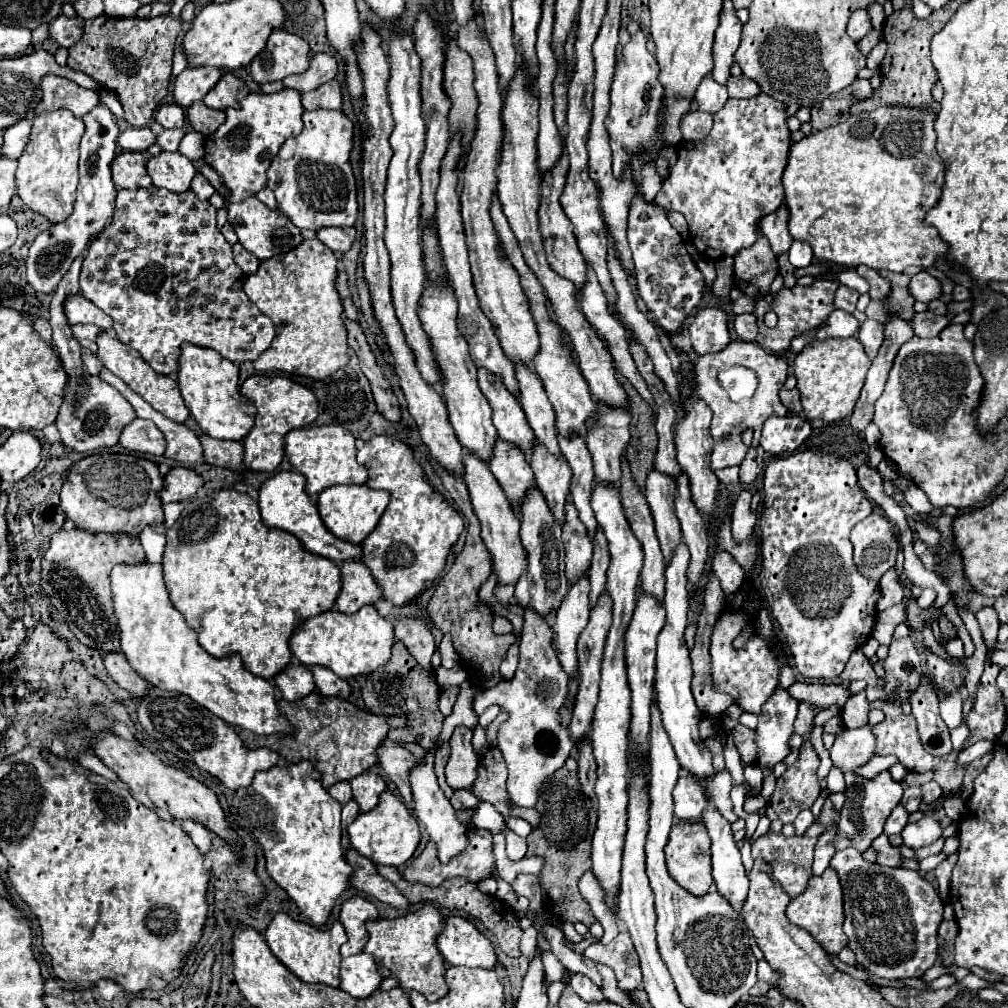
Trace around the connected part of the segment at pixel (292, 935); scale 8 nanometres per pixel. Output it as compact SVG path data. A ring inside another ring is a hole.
M278 913L268 929L264 931L266 943L270 951L282 961L284 967L288 967L300 981L304 983L322 983L330 987L340 987L340 947L346 943L346 931L340 921L328 925L328 927L314 927L308 923L298 923L286 913Z

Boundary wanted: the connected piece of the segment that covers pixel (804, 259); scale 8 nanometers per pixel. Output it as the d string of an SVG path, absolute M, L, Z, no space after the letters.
M794 241L788 253L790 253L790 263L794 267L808 267L814 259L814 253L806 241Z

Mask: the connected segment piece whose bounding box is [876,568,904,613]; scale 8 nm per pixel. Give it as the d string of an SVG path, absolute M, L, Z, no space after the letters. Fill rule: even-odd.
M892 568L882 576L882 595L876 605L878 613L902 601L903 590L901 581L898 580L895 570Z

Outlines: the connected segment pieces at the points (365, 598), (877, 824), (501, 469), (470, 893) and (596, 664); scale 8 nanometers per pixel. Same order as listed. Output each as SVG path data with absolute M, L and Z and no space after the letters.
M360 561L342 563L342 591L336 599L340 613L356 613L364 605L374 605L382 597L382 589L374 581L370 569Z
M888 771L876 775L874 779L866 781L854 773L846 773L846 805L840 811L840 821L838 821L838 833L834 837L834 847L836 851L854 847L858 851L866 851L872 847L872 841L882 833L884 823L892 809L900 803L902 799L902 787L898 781L890 777Z
M496 439L488 465L494 477L498 479L498 483L502 485L510 503L518 509L520 499L524 497L524 491L536 485L526 453L522 453L522 449L518 449L516 445L510 445L508 441Z
M377 865L377 870L382 877L386 877L388 881L392 881L412 903L424 903L424 901L432 901L432 903L438 903L442 907L448 907L448 909L462 909L466 913L472 913L472 917L480 919L484 923L484 927L494 933L494 937L498 939L498 945L500 949L510 955L510 957L520 957L520 939L522 939L522 927L520 927L520 919L516 915L516 911L508 905L508 903L502 903L498 897L494 895L486 895L482 893L476 883L464 879L464 877L452 877L452 879L446 879L442 885L438 887L430 887L430 885L424 885L424 883L410 883L406 881L400 871L396 867L390 867L390 865Z
M604 591L598 597L598 603L592 607L590 611L590 619L588 625L584 627L584 631L578 637L578 671L580 671L580 687L576 693L576 705L574 705L574 715L572 715L572 723L570 723L570 737L574 743L582 741L582 737L586 737L590 721L594 717L594 707L598 703L598 683L600 683L600 665L602 665L602 653L604 653L604 643L608 637L612 625L612 601L610 595Z

